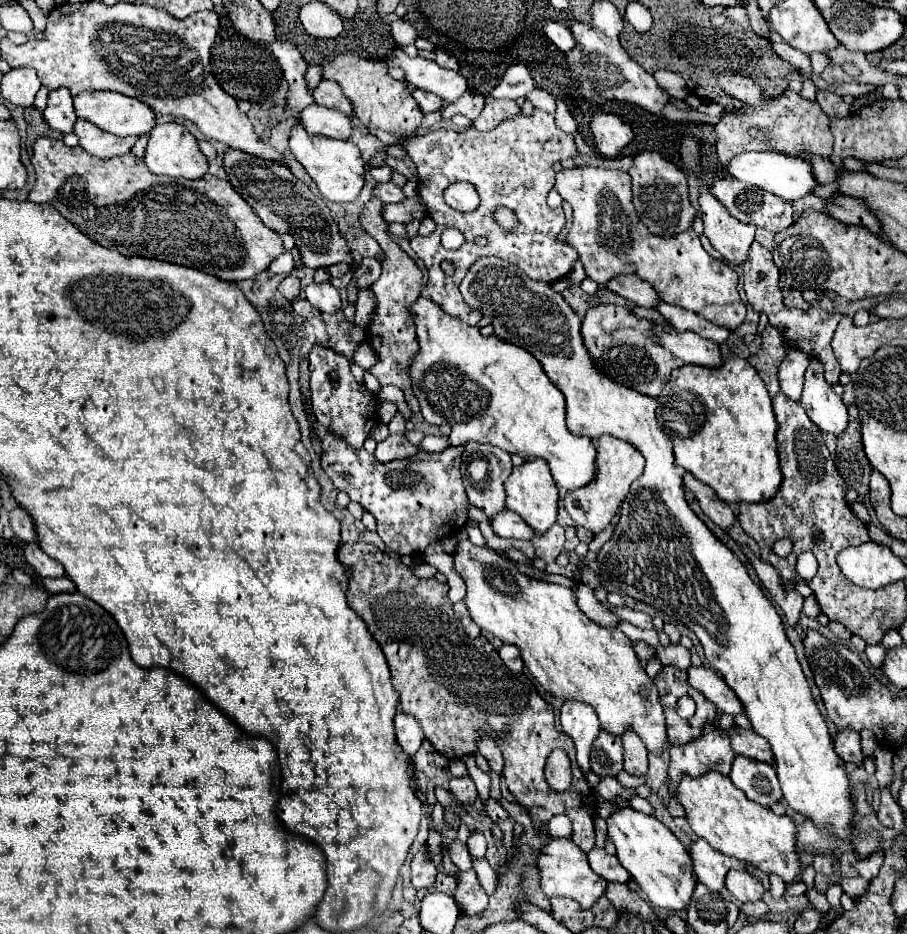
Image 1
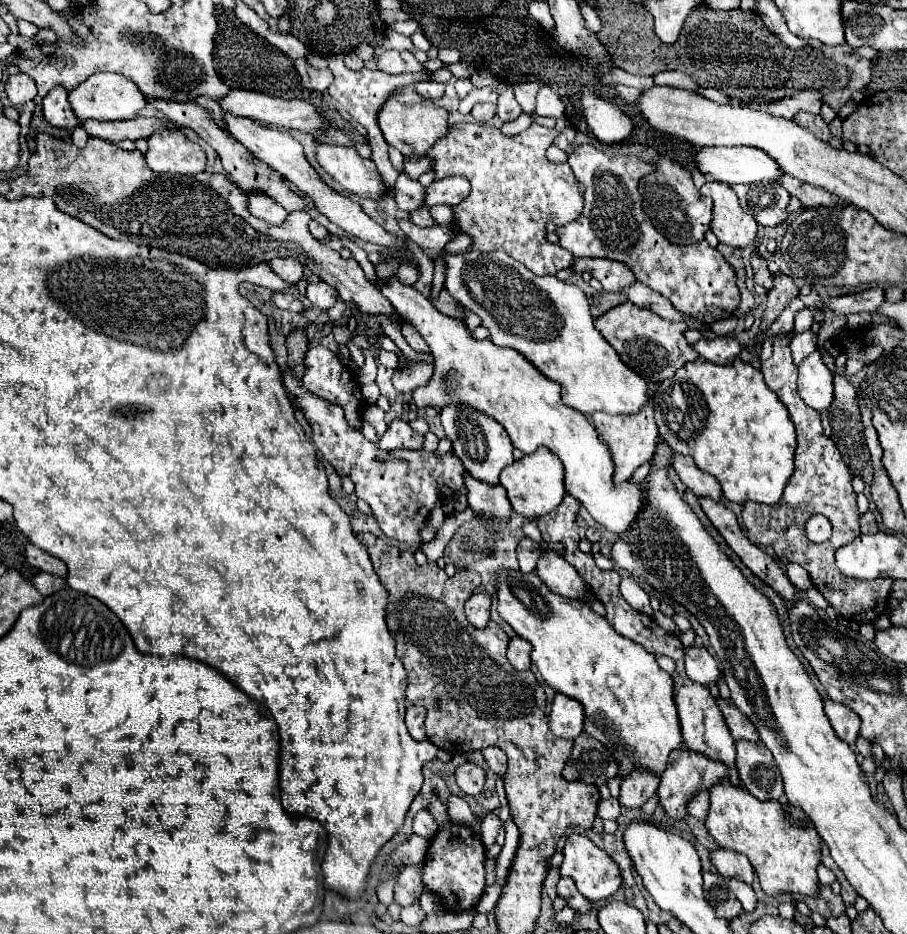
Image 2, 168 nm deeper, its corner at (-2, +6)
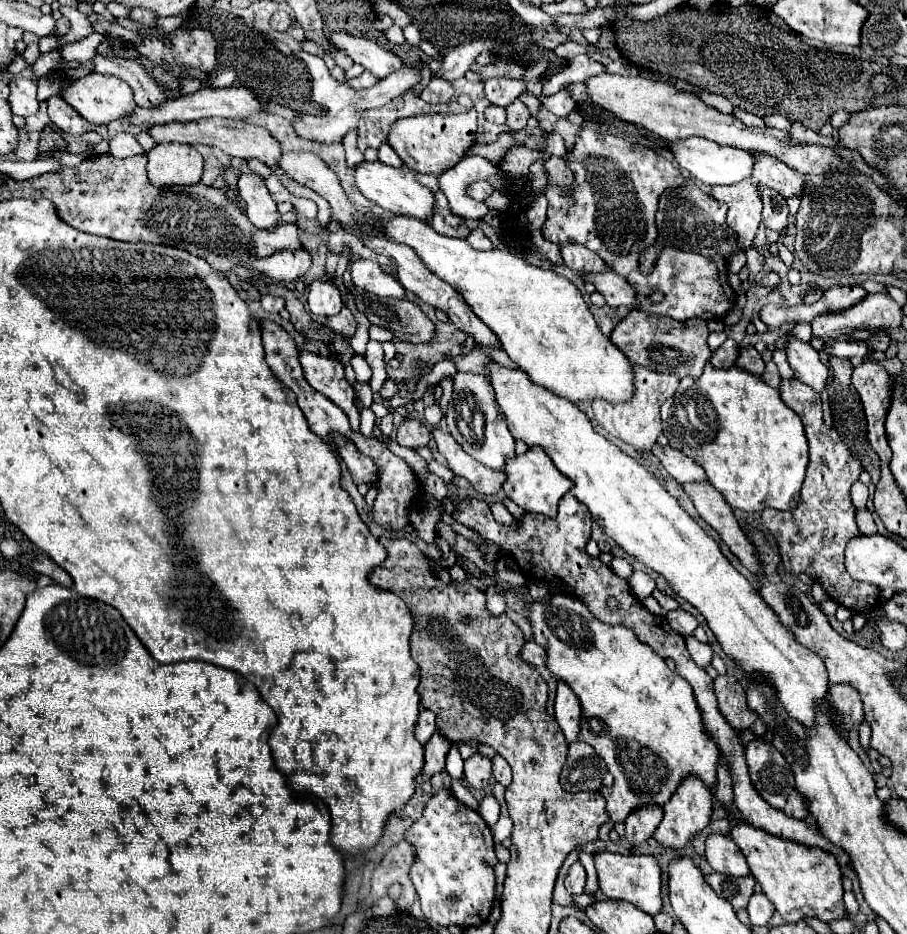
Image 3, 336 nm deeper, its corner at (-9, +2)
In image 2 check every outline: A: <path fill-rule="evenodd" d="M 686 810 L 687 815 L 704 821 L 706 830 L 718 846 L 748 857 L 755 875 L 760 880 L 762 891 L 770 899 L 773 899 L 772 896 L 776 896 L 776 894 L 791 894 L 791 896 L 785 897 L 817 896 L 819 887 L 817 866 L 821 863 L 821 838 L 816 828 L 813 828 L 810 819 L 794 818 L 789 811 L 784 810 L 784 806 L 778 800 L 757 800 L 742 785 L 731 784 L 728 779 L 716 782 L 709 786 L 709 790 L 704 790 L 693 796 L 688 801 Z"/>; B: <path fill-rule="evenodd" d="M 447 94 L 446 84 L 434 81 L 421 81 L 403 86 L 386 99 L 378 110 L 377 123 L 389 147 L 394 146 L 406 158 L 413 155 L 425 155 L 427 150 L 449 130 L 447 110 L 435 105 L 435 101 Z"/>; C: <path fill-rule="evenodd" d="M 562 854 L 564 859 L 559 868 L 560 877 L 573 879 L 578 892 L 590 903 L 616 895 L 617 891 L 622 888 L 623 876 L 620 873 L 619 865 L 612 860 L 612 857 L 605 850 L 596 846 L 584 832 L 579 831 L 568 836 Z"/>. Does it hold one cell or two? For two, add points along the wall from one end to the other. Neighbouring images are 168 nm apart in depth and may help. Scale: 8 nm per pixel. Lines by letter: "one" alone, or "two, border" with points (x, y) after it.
A: two, border (709, 790), (708, 809), (704, 820)
B: two, border (413, 85), (423, 97), (434, 101)
C: one

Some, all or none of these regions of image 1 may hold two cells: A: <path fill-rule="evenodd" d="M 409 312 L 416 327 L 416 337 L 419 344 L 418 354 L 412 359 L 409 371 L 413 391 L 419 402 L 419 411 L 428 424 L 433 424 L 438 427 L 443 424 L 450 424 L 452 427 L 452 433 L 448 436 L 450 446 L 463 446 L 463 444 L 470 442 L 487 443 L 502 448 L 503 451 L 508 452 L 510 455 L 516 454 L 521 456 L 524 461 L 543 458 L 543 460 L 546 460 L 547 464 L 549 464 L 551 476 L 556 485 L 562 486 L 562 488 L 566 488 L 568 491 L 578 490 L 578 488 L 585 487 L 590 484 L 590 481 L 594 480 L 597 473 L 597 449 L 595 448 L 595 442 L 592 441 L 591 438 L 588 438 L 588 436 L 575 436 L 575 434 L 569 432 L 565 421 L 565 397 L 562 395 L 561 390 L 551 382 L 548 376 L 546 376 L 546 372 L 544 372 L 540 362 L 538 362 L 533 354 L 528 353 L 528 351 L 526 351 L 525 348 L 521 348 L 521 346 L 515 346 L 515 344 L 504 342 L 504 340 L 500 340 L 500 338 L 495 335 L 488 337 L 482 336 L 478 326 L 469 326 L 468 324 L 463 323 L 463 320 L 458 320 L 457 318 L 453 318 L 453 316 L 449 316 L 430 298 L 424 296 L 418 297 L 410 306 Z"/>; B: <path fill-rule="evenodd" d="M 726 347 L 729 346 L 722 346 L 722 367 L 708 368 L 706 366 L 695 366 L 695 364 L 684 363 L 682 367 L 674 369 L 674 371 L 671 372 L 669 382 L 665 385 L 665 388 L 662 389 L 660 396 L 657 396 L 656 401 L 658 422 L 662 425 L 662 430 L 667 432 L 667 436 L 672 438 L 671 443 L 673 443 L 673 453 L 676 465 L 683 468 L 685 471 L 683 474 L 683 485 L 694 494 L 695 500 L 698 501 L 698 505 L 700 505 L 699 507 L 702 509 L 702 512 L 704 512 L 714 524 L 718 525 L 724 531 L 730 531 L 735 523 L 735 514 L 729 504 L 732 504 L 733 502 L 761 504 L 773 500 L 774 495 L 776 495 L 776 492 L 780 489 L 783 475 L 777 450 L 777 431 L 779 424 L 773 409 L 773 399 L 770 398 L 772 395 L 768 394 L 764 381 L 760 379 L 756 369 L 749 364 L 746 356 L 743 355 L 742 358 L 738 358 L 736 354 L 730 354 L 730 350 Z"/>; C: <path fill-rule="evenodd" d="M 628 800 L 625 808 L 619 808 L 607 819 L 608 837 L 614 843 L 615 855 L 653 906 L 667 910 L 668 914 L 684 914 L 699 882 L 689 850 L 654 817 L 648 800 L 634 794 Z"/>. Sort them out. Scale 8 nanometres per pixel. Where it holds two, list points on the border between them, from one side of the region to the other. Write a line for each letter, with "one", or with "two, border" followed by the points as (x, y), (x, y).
A: one
B: two, border (685, 471), (689, 471), (705, 483), (728, 505)
C: two, border (626, 807), (630, 806), (653, 815)

